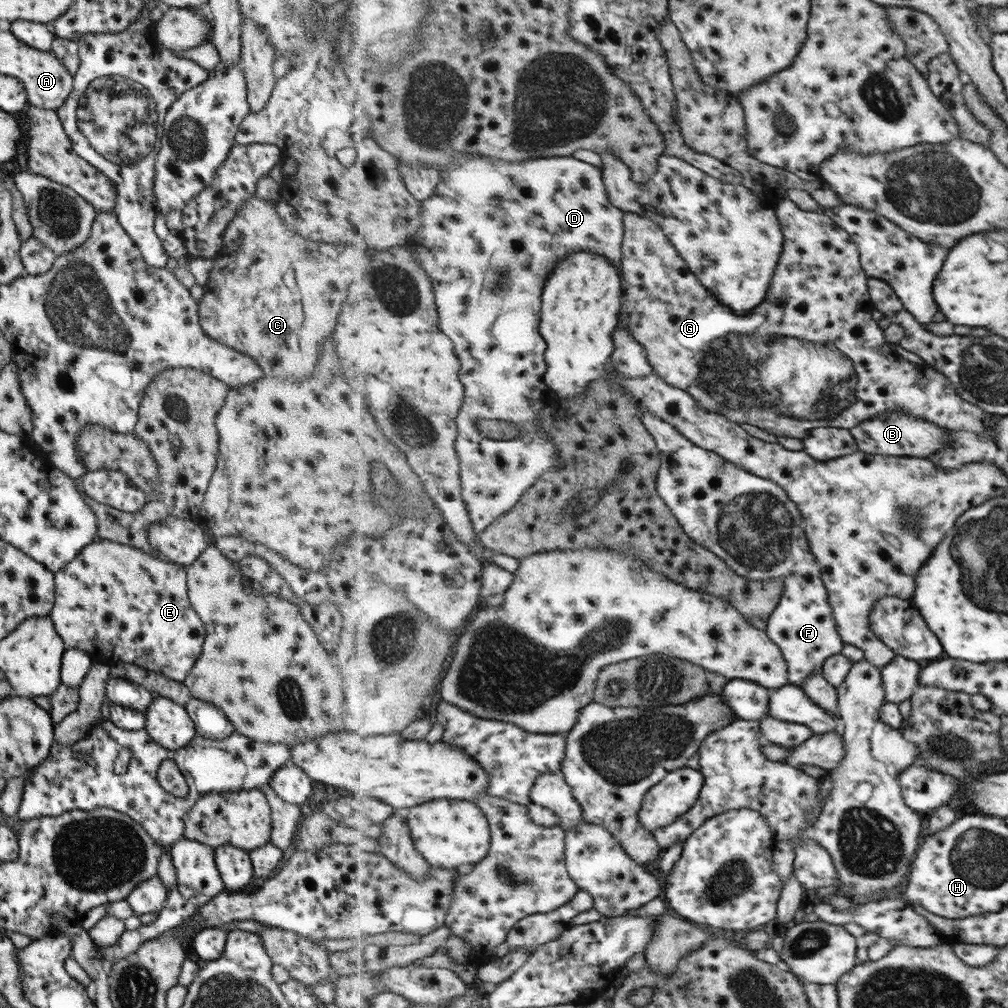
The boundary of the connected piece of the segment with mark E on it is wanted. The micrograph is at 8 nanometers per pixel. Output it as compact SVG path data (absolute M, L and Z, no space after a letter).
M95 539L52 575L54 603L48 615L65 647L85 652L92 663L110 667L128 662L174 681L185 678L201 652L205 631L188 601L184 567L138 548Z

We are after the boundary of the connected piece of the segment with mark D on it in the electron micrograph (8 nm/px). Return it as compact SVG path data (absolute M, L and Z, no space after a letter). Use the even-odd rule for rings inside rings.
M471 153L459 154L440 175L443 179L435 194L422 202L422 227L409 240L413 242L416 258L421 260L435 282L441 328L455 340L455 352L461 350L460 374L467 393L463 408L455 418L459 430L455 450L461 468L462 495L470 510L476 536L481 536L499 516L510 512L541 474L549 468L554 470L563 466L549 432L540 432L537 426L537 414L543 410L552 391L550 385L545 384L548 344L540 328L542 296L557 263L573 253L602 254L622 274L626 213L609 200L602 167L574 157L505 162L495 158L489 160L487 156L477 158ZM479 418L515 422L525 434L515 440L487 438L477 426Z

